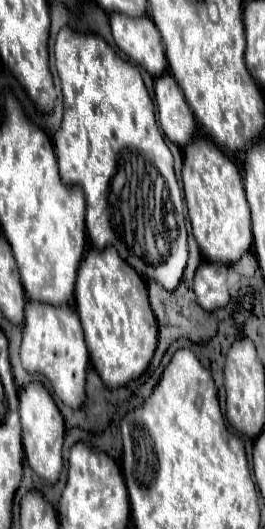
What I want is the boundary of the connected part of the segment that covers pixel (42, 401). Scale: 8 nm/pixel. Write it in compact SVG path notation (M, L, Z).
M30 383L20 389L20 419L22 419L22 443L28 465L32 471L48 483L56 483L62 471L62 443L64 443L64 417L60 415L50 391L42 383Z

